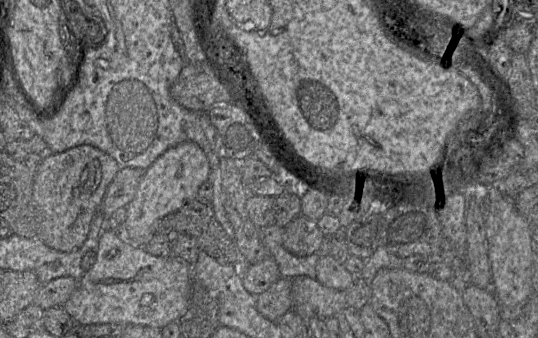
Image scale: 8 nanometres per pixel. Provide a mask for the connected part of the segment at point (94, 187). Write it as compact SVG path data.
M80 145L42 159L33 174L33 203L36 209L37 238L46 246L69 253L80 248L87 239L93 217L99 212L109 184L120 170L116 160L90 145Z

